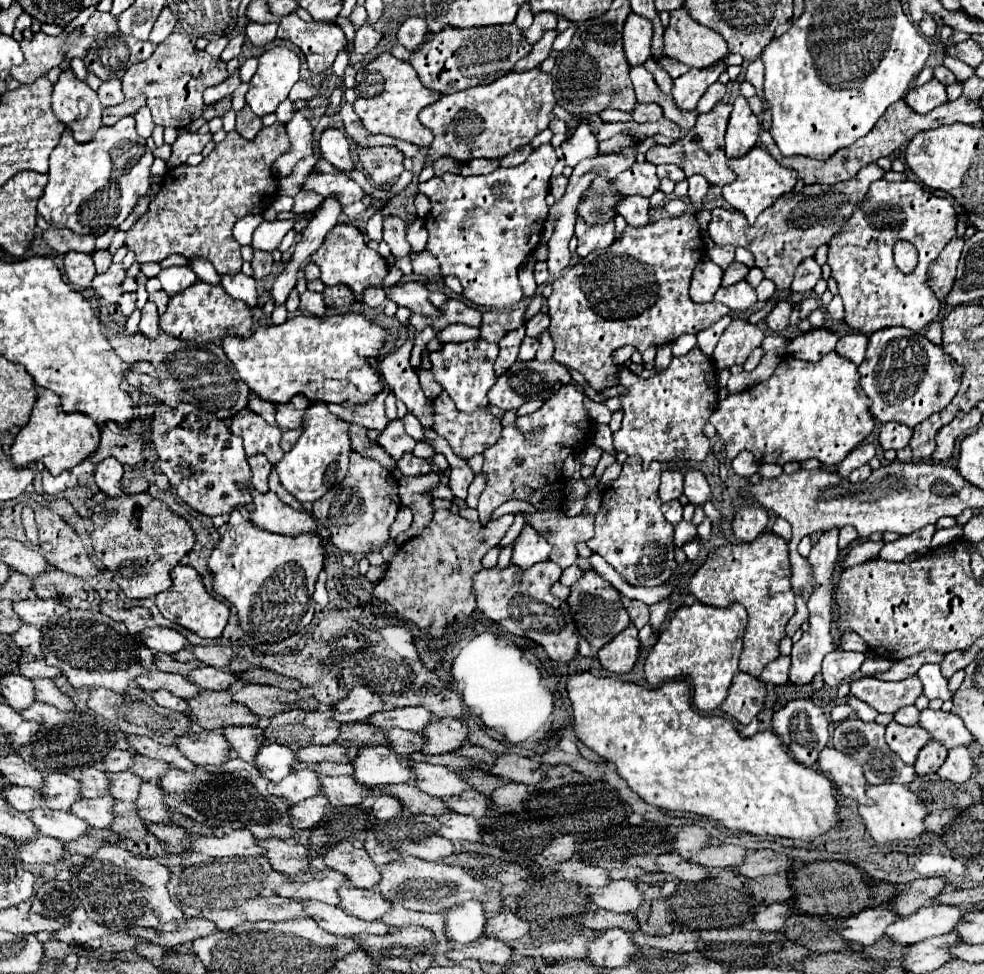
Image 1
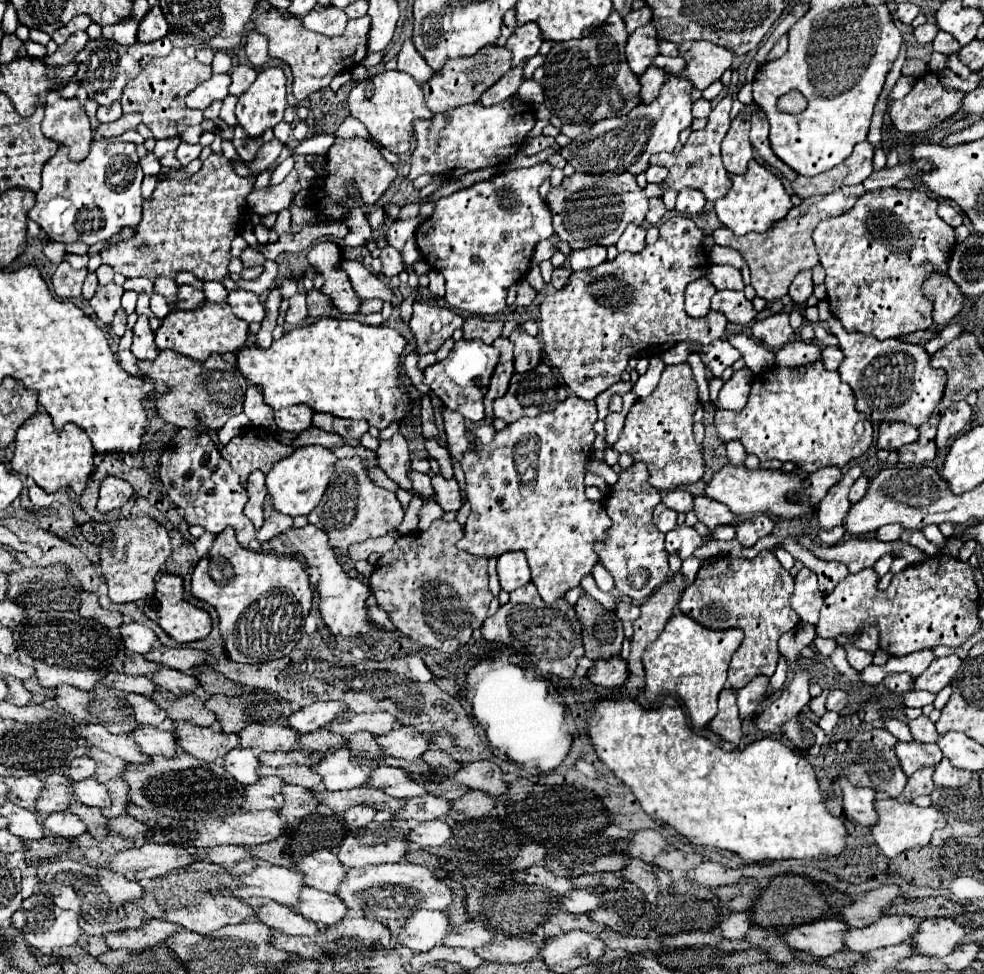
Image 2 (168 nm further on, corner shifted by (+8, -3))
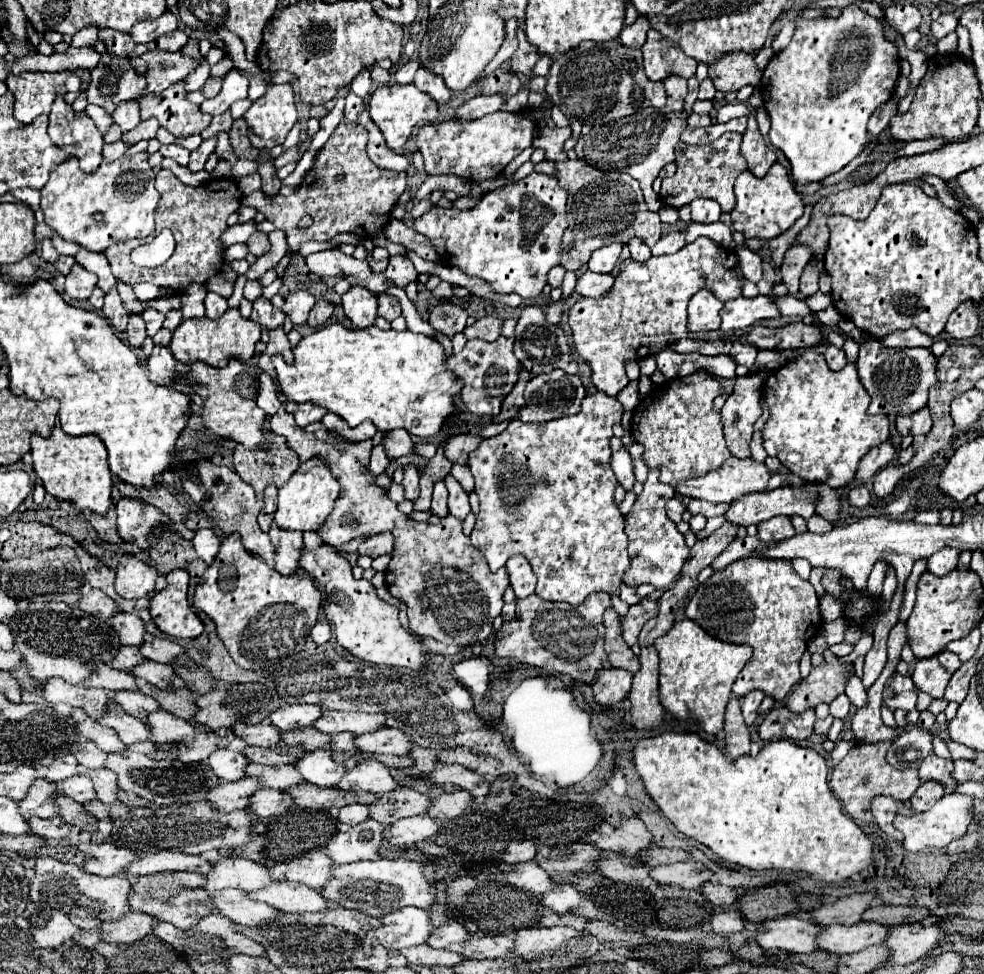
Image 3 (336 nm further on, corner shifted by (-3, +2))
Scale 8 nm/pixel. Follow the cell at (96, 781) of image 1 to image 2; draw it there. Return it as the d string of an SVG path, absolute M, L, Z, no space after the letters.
M48 775L44 779L44 791L40 791L40 799L36 799L34 811L38 815L50 815L56 811L66 811L68 803L72 801L70 795L70 781L64 775Z

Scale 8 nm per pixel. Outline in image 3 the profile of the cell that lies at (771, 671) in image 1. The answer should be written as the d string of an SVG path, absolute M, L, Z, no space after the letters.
M753 690L753 692L749 692L747 696L743 696L743 698L741 698L743 718L745 718L745 722L747 722L749 726L757 720L757 708L759 708L759 704L761 704L763 696L765 696L765 694L763 694L761 690Z

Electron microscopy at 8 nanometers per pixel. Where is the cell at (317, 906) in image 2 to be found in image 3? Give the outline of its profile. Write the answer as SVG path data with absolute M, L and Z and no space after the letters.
M279 882L275 886L269 886L267 890L249 892L253 900L267 902L269 906L275 906L283 912L323 912L329 910L329 904L321 896L319 890L313 890L309 886L303 886L299 882Z

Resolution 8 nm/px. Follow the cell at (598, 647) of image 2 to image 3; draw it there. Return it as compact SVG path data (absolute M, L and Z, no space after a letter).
M613 608L605 610L605 652L613 668L623 668L629 672L639 670L639 660L621 636L621 618Z

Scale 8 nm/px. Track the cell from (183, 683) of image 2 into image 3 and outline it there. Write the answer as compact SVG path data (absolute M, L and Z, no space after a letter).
M143 662L133 670L133 674L149 684L155 684L159 688L173 688L173 680L177 678L171 664L155 664L155 662Z

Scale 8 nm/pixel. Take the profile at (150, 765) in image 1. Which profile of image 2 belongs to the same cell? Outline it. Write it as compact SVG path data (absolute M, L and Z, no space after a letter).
M92 747L88 755L98 763L94 777L96 777L100 783L106 783L108 779L122 777L122 771L124 771L124 765L126 765L126 763L120 761L118 757L114 757L114 755L110 755L110 753L104 753L104 751L96 749L96 747Z

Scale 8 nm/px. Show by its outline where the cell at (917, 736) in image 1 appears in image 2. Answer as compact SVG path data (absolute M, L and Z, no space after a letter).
M920 741L898 743L894 747L894 751L908 777L912 773L916 773L920 767L936 767L936 763L940 763L940 759L942 759L942 751L938 745L928 745L928 743L920 743Z

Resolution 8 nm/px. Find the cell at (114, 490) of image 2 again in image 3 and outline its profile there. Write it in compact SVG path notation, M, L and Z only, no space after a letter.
M119 498L117 506L117 526L119 526L119 536L123 540L135 538L139 548L149 548L149 536L151 528L159 524L169 524L171 520L155 506L149 506L141 500L133 498Z

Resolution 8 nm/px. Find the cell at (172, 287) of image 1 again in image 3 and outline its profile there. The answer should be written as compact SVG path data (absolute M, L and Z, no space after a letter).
M207 292L205 296L205 316L215 320L219 318L219 314L223 314L223 310L227 310L227 298L221 298L219 294L215 292Z

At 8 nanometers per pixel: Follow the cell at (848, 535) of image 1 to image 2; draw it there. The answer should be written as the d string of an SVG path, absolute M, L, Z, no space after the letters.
M838 525L838 527L832 527L828 531L824 529L818 529L818 539L826 545L838 545L842 541L842 535L844 535L844 527Z

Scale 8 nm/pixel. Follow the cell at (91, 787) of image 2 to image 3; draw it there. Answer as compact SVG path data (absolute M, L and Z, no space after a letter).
M81 774L67 778L61 784L61 792L67 794L67 796L71 796L75 802L81 802L81 804L91 802L91 800L97 800L97 792L93 788L91 778L89 776L81 776Z

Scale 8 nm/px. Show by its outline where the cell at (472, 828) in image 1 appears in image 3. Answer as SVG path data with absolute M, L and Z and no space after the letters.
M415 816L415 818L403 818L395 822L391 828L387 828L385 838L401 848L409 848L419 844L421 840L433 838L439 834L439 824L429 816Z

